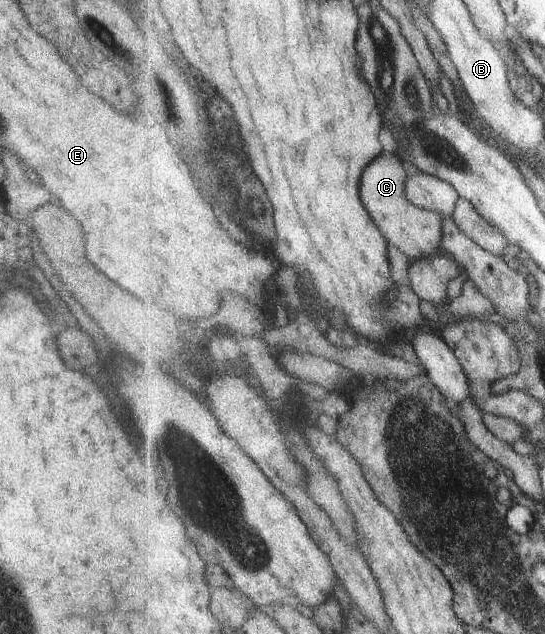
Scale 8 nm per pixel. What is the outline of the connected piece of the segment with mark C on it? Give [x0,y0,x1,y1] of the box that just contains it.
[363,152,443,259]

